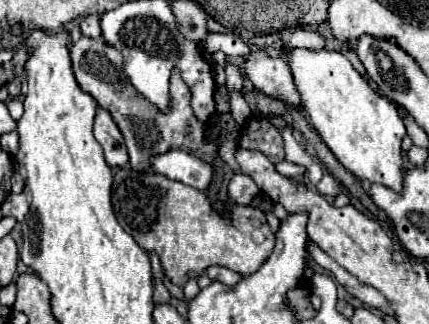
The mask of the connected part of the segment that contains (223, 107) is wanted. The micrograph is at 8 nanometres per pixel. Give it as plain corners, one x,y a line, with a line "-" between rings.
223,86
217,88
215,92
215,102
217,102
217,112
219,114
227,114
229,112
229,98
227,98
227,92

